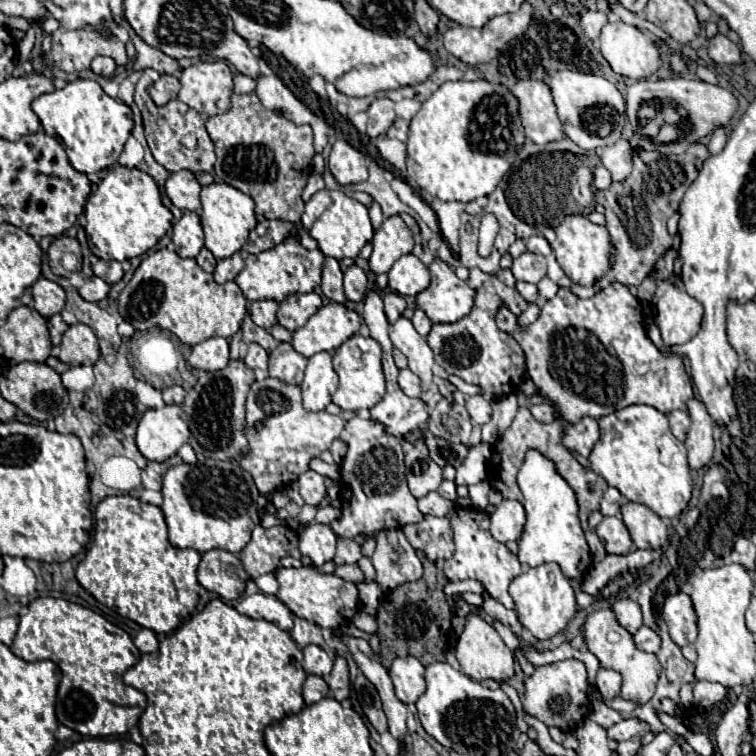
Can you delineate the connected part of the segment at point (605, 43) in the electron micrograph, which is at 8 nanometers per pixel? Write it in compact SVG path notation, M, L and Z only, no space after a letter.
M623 21L607 23L601 29L597 45L611 69L629 79L649 77L663 63L649 35Z

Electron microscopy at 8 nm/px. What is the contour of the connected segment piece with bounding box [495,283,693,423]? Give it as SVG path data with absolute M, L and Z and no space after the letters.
M611 283L591 299L579 299L563 287L551 301L543 305L539 319L527 327L521 327L517 315L511 313L505 303L501 303L495 321L501 331L513 335L521 345L527 357L527 373L533 379L537 391L551 397L559 415L569 423L577 423L577 419L585 415L599 419L635 403L651 405L661 413L671 413L675 409L687 411L687 401L693 397L693 383L685 371L683 357L667 357L653 345L643 323L641 303L623 283Z

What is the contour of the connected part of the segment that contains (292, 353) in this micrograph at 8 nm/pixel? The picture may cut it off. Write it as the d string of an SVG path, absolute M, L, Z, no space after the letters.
M279 343L277 349L269 353L269 375L285 383L299 385L305 367L307 367L307 357L297 353L291 343Z

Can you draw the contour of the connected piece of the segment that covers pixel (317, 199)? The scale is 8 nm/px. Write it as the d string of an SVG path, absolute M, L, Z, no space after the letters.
M321 189L321 191L317 191L305 203L301 223L303 223L305 231L313 239L317 239L319 249L323 251L323 255L335 257L335 259L343 259L343 257L355 259L361 253L363 245L373 239L373 227L371 227L369 213L367 213L365 205L361 205L359 201L347 197L339 189Z

